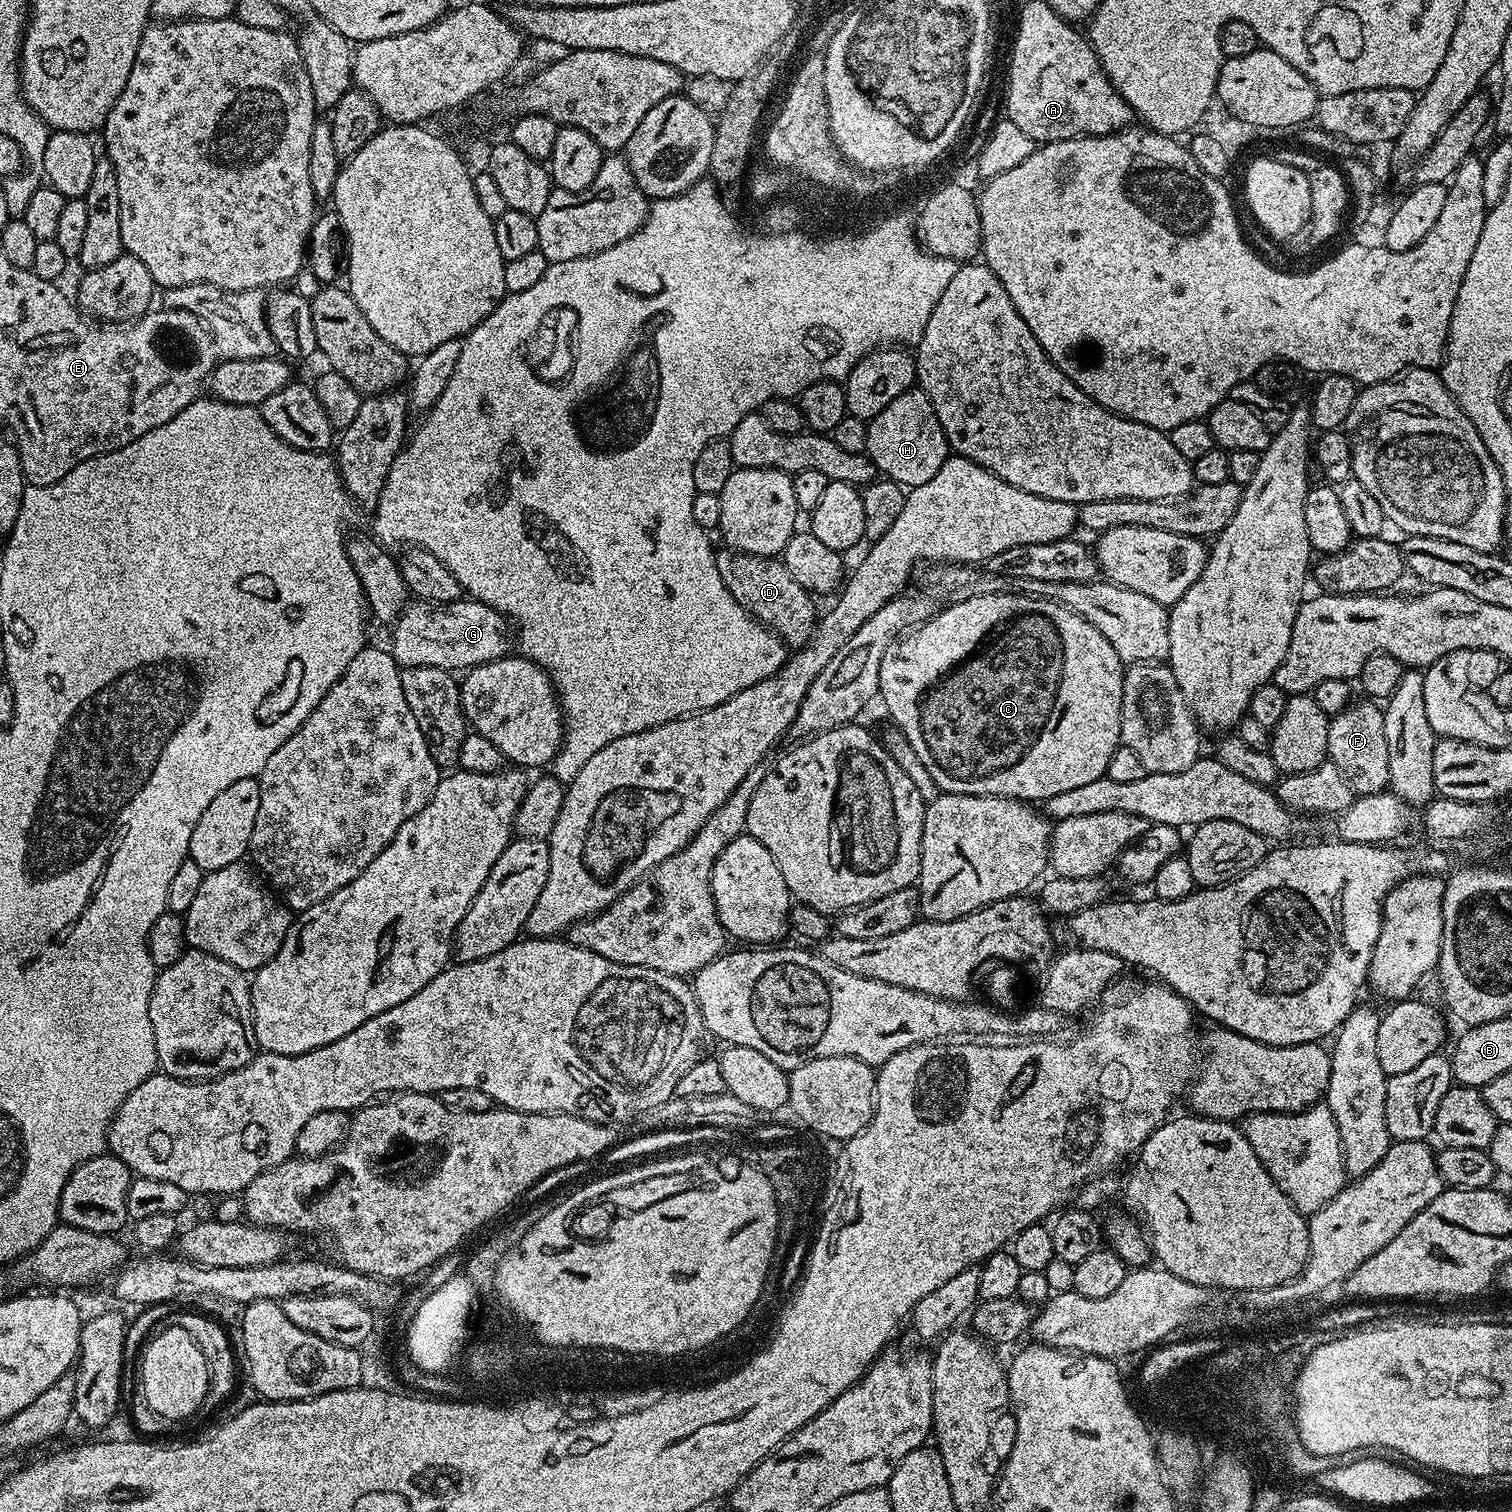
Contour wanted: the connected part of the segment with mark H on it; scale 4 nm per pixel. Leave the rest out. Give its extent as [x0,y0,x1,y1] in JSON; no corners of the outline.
[866,390,950,490]

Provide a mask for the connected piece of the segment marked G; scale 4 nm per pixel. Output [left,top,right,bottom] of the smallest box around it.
[390,598,514,670]

